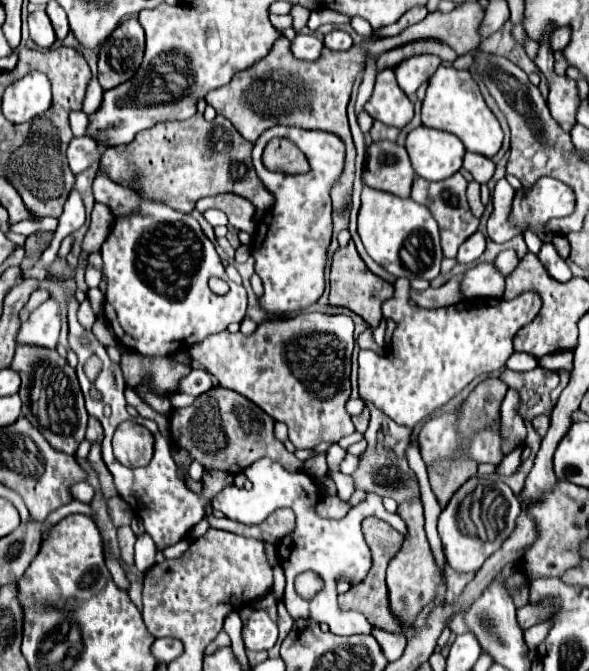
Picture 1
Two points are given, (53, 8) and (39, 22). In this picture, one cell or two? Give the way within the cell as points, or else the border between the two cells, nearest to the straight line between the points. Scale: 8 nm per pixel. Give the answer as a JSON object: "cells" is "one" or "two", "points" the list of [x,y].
{"cells":"two","points":[[45,7],[50,22],[52,23],[53,29],[55,30],[55,35],[57,36],[58,43]]}

